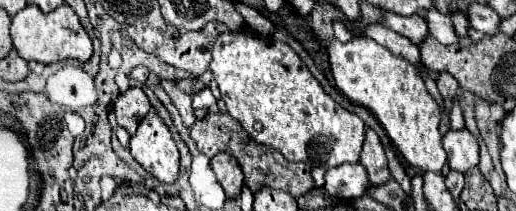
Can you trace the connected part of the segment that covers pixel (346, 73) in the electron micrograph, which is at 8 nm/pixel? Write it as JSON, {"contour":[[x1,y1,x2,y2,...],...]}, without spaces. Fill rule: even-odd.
{"contour":[[333,38,329,46,329,60,335,86,349,100,365,106,381,122,401,156,423,172,439,174,447,162,439,132,441,110,427,92,417,70,405,58,393,56,385,46,371,38,353,38,349,42,339,42]]}

